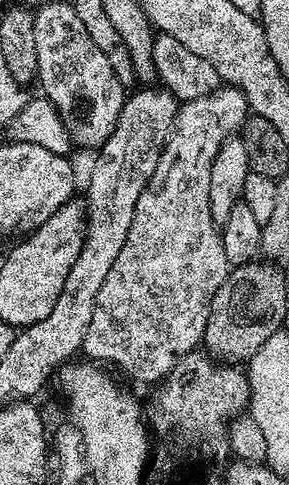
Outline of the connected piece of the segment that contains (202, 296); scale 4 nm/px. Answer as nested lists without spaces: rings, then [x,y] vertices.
[[[222,86],[203,98],[184,101],[178,107],[177,120],[165,141],[165,149],[143,194],[139,194],[139,202],[135,202],[127,240],[103,286],[99,286],[99,298],[95,298],[83,345],[83,352],[89,355],[86,357],[90,361],[118,364],[127,375],[152,385],[164,381],[171,369],[202,343],[211,298],[215,298],[215,290],[223,286],[231,271],[227,254],[223,254],[218,221],[211,214],[211,162],[215,162],[219,146],[240,129],[249,115],[247,98],[240,88],[232,86]]]

